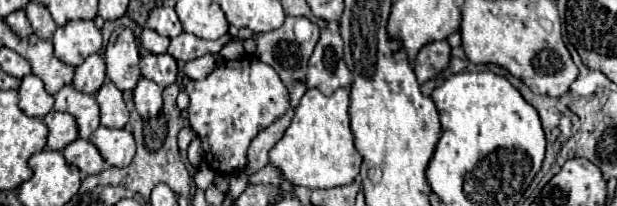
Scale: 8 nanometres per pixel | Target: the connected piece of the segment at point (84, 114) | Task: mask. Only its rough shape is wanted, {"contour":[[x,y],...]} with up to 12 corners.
{"contour":[[64,86],[54,110],[76,118],[80,138],[100,126],[94,94]]}

